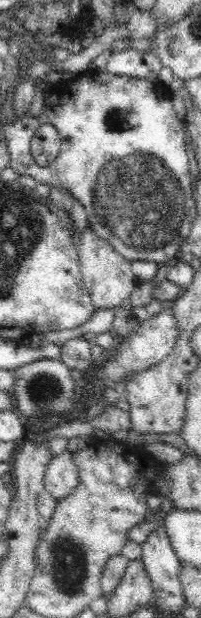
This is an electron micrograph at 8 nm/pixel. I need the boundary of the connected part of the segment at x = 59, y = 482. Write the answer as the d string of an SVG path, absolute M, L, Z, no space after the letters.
M65 450L56 456L52 456L47 465L43 487L56 501L69 496L78 487L78 466L72 459L73 453Z

